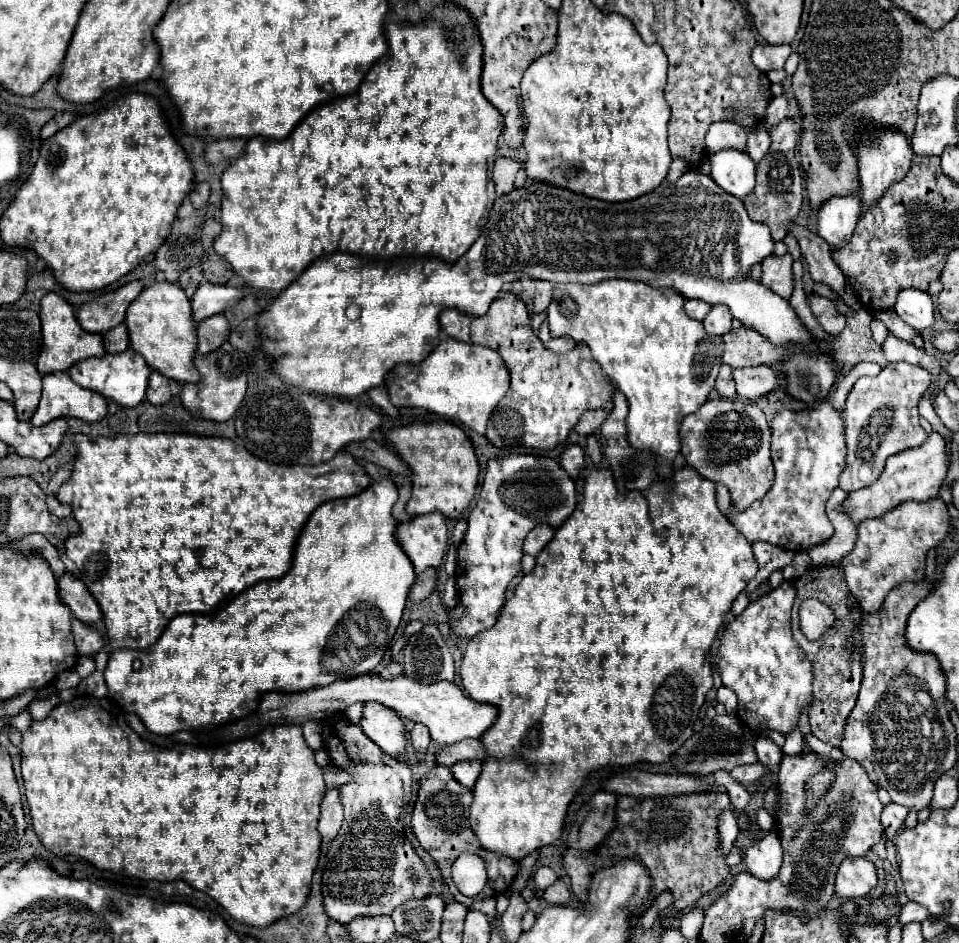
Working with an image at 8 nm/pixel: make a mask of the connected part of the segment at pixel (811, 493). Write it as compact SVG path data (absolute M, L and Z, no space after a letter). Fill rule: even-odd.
M830 401L822 403L820 409L805 409L802 411L790 411L790 409L782 409L772 417L772 457L774 457L774 465L776 465L776 479L774 485L770 489L770 493L766 493L766 497L762 497L762 501L756 501L754 505L750 505L750 509L746 509L746 513L738 513L732 507L732 523L734 527L750 541L764 541L764 543L772 543L776 547L782 549L790 549L790 551L804 551L810 547L816 547L824 541L828 541L834 535L834 527L826 517L826 501L832 495L832 491L838 487L838 475L844 469L844 461L846 461L846 445L844 445L844 429L842 429L842 413L834 411Z

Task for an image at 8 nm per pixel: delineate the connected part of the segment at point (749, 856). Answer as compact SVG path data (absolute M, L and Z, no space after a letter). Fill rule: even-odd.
M768 833L762 841L752 845L744 851L744 861L748 865L748 871L762 881L770 881L778 877L780 865L782 865L782 845L778 835Z

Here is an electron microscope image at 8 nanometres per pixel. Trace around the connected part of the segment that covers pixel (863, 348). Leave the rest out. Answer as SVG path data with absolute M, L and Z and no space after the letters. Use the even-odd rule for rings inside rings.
M850 307L844 311L846 317L846 329L834 337L832 349L828 347L828 353L840 363L840 365L858 365L860 361L874 361L882 367L888 365L888 359L882 353L882 347L876 345L870 333L870 321L872 315L862 311L852 311Z

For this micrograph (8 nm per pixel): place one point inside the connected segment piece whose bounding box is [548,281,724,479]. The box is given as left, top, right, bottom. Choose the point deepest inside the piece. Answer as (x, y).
(663, 361)

